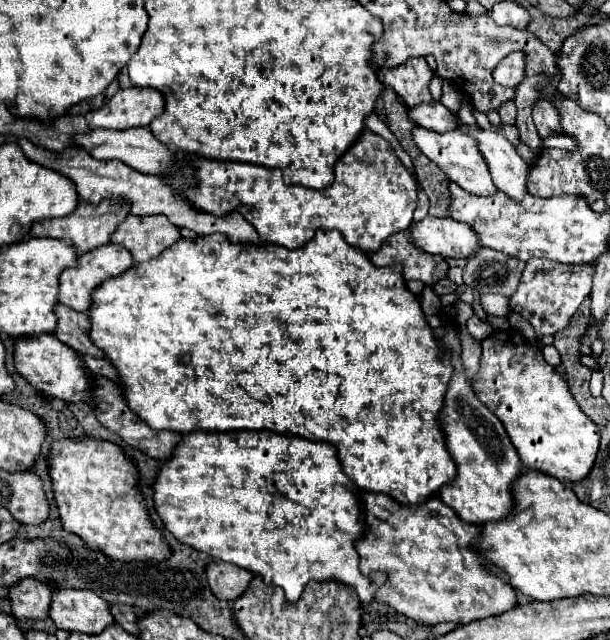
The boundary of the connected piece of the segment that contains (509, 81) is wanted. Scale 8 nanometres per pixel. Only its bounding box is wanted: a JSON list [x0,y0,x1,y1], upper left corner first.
[493,51,525,89]

